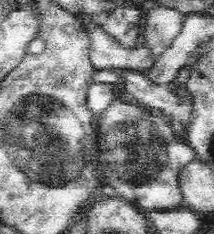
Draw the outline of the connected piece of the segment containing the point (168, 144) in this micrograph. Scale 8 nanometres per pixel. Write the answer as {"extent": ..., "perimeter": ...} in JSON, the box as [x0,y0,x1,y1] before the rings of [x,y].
{"extent":[97,91,194,213],"perimeter":[[[116,91],[116,97],[113,99],[111,106],[104,112],[103,118],[97,123],[97,144],[100,148],[100,163],[102,163],[102,157],[105,165],[104,173],[104,181],[106,185],[111,186],[116,190],[115,198],[121,198],[128,203],[132,204],[135,208],[138,208],[143,212],[162,212],[162,213],[176,213],[178,209],[183,207],[183,198],[179,189],[178,175],[182,165],[186,165],[186,163],[190,163],[190,161],[194,161],[194,152],[193,149],[186,144],[186,142],[177,137],[172,133],[169,128],[169,120],[170,117],[167,116],[163,111],[160,110],[150,110],[146,111],[141,107],[136,107],[132,105],[128,105],[124,103],[123,98]]]}

